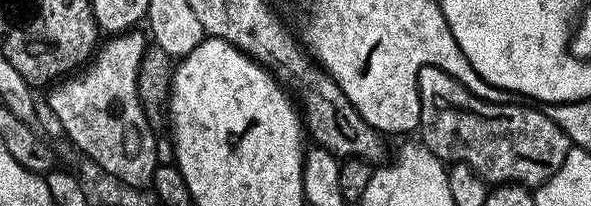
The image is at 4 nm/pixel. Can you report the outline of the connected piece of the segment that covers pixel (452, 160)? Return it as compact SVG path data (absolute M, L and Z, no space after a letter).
M426 64L418 70L416 85L420 95L419 139L425 148L449 165L470 166L492 186L522 184L535 190L554 178L562 162L566 162L568 136L539 107L527 108L524 102L499 104L478 98L435 64Z

